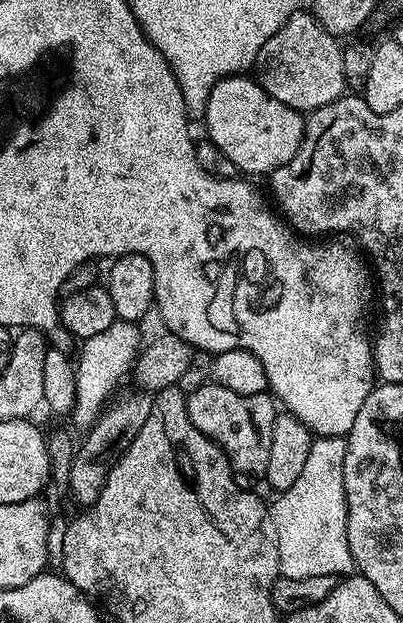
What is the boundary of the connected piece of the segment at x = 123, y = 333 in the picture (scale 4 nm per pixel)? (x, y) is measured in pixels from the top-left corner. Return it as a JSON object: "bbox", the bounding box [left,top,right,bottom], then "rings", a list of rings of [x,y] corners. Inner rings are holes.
{"bbox":[71,320,142,431],"rings":[[[118,320],[107,327],[100,335],[81,341],[81,358],[76,358],[77,370],[77,398],[71,406],[73,425],[80,431],[92,429],[97,422],[107,402],[114,396],[113,388],[125,377],[125,372],[132,370],[142,348],[141,333],[138,326],[131,321]],[[110,396],[110,397],[109,397]],[[109,397],[109,398],[108,398]],[[106,400],[106,401],[105,401]]]}

